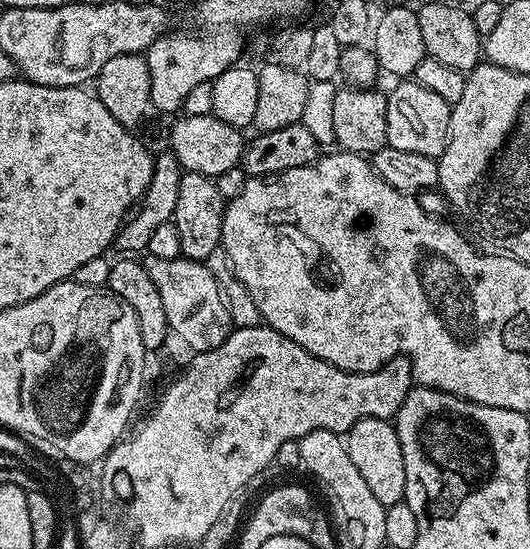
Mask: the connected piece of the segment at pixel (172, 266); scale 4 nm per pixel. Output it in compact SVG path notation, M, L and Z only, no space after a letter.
M149 253L141 261L162 299L170 333L174 337L178 336L190 348L190 353L209 352L227 339L231 325L225 297L221 287L215 282L214 275L202 261L185 257L163 259Z

